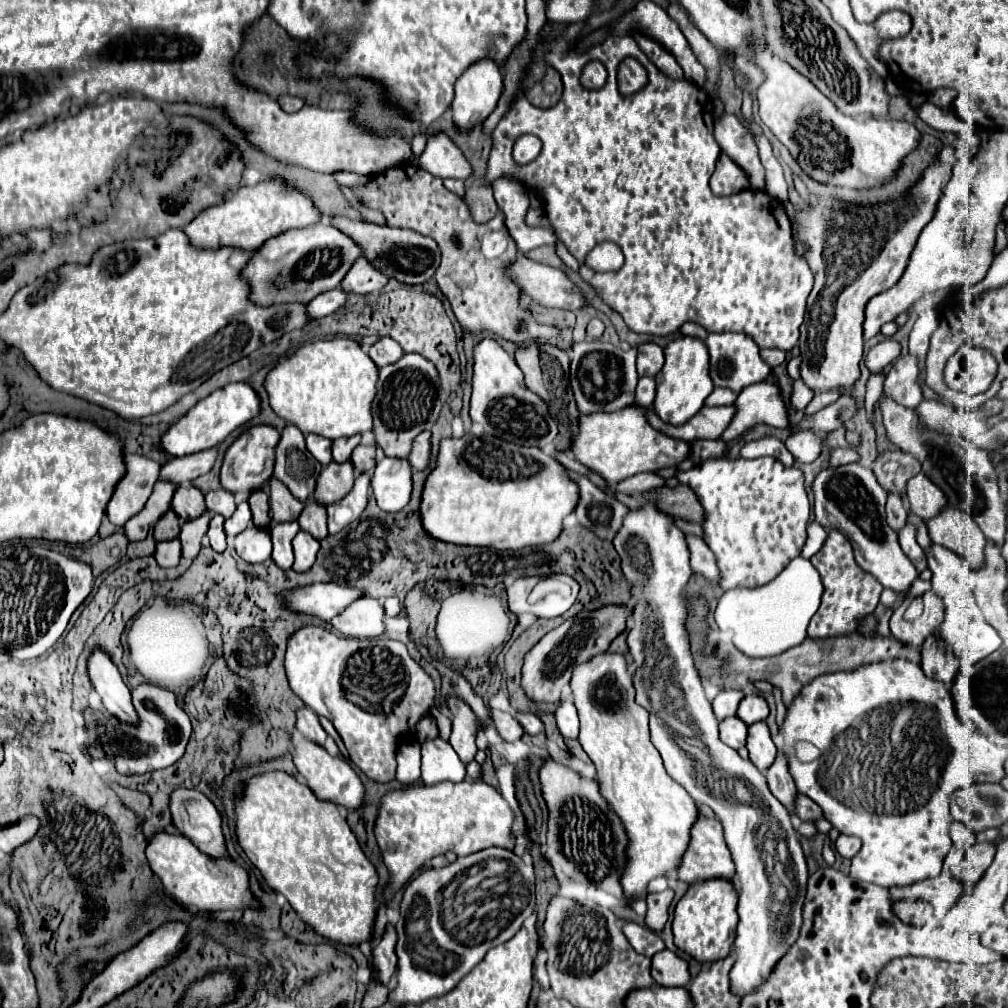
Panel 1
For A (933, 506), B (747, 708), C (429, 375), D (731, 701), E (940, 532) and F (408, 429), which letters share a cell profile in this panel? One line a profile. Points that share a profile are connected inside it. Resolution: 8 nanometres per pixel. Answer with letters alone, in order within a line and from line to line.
A
B
C F
D
E

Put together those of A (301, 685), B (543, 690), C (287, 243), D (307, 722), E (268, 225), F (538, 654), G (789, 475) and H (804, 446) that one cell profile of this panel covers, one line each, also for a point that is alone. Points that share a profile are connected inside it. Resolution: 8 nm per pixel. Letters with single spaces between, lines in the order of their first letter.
A
B F
C
D
E
G
H

